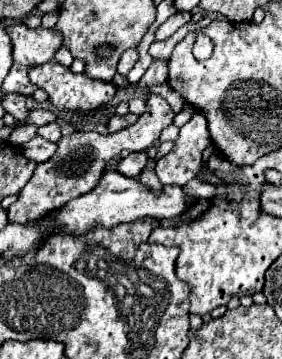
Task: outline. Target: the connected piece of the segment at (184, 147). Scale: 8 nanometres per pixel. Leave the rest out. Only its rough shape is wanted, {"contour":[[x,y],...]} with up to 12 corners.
{"contour":[[196,112],[170,154],[156,164],[162,184],[196,178],[210,144],[208,120]]}

